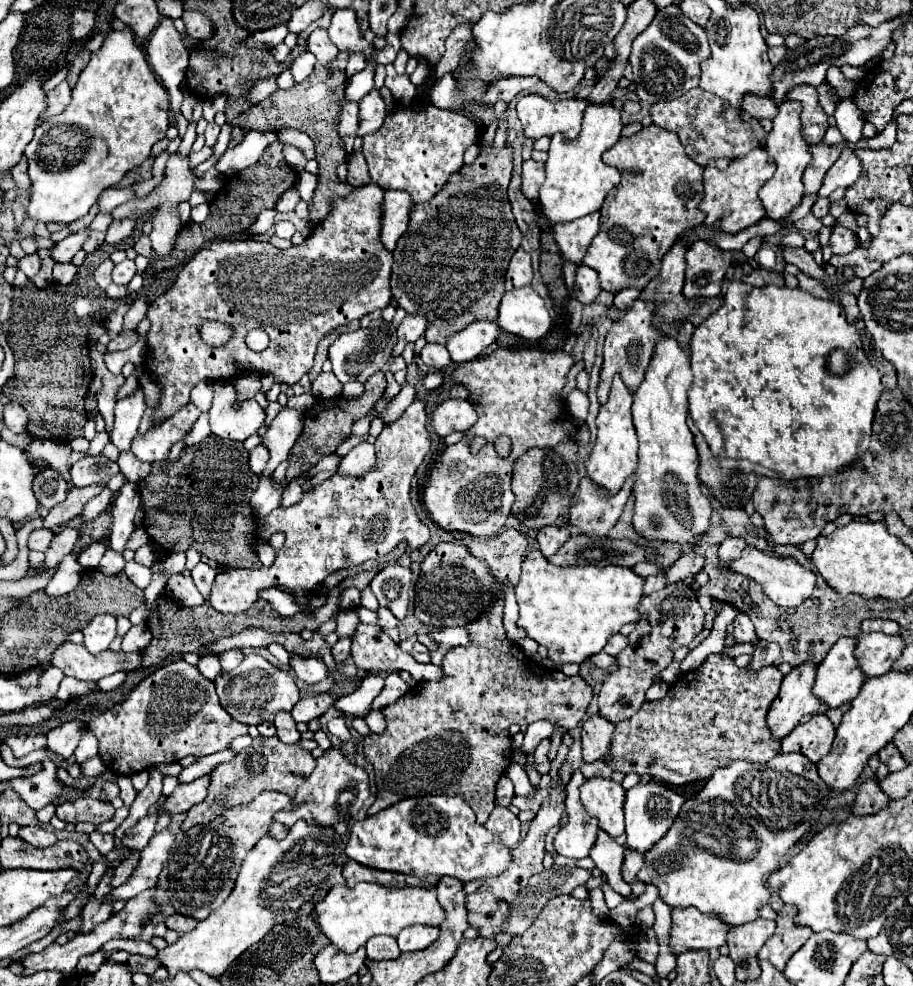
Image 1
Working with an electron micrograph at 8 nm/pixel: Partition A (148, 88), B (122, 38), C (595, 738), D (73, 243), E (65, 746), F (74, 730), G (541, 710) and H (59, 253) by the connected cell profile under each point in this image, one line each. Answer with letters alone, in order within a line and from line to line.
A B
C
D H
E F
G

